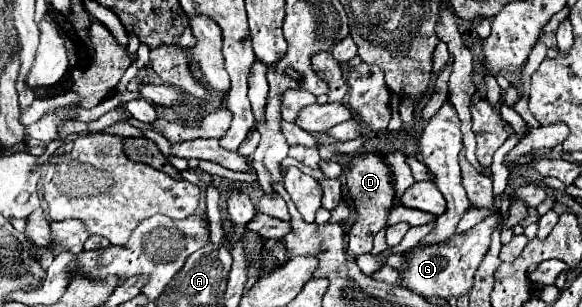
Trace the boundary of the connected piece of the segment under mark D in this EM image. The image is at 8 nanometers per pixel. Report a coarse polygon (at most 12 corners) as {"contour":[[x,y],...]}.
{"contour":[[379,154],[351,158],[347,194],[357,220],[347,254],[373,248],[387,228],[395,180]]}

